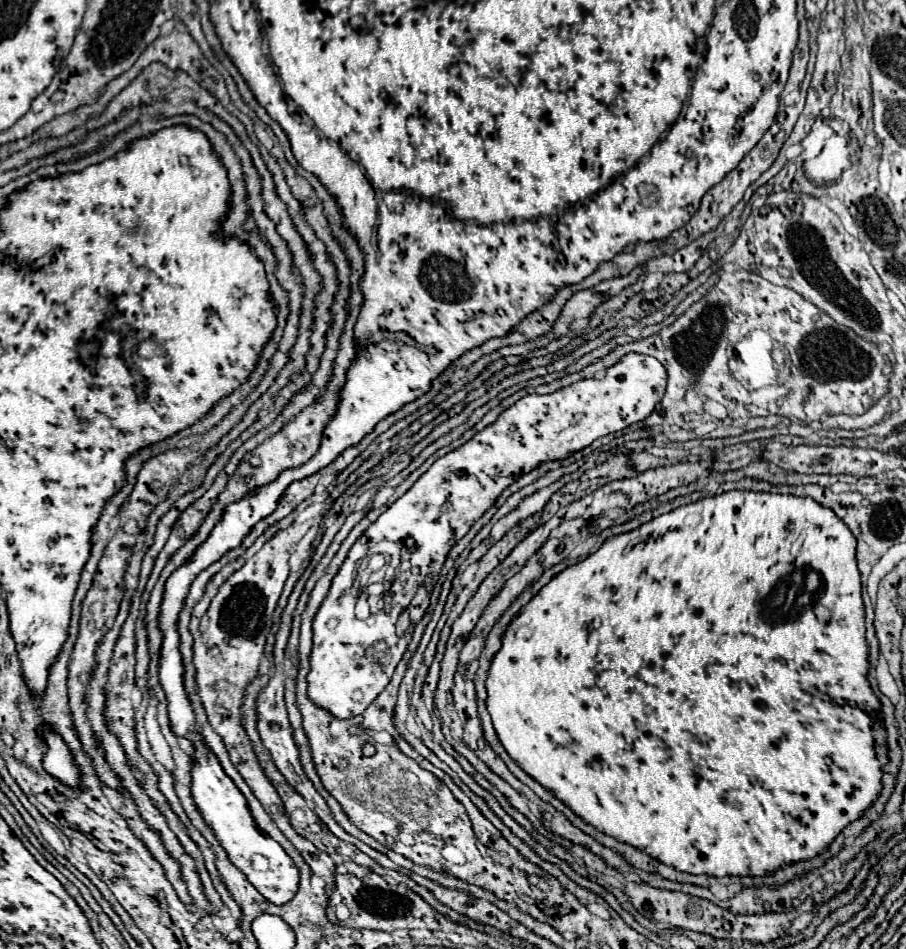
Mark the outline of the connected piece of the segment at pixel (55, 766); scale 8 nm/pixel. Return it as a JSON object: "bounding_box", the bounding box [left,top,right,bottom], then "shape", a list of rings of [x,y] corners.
{"bounding_box":[43,732,79,786],"shape":[[[47,732],[47,746],[49,746],[49,750],[43,758],[43,768],[51,776],[63,780],[63,784],[75,786],[79,782],[79,770],[75,768],[75,762],[71,760],[69,748],[53,732]]]}

